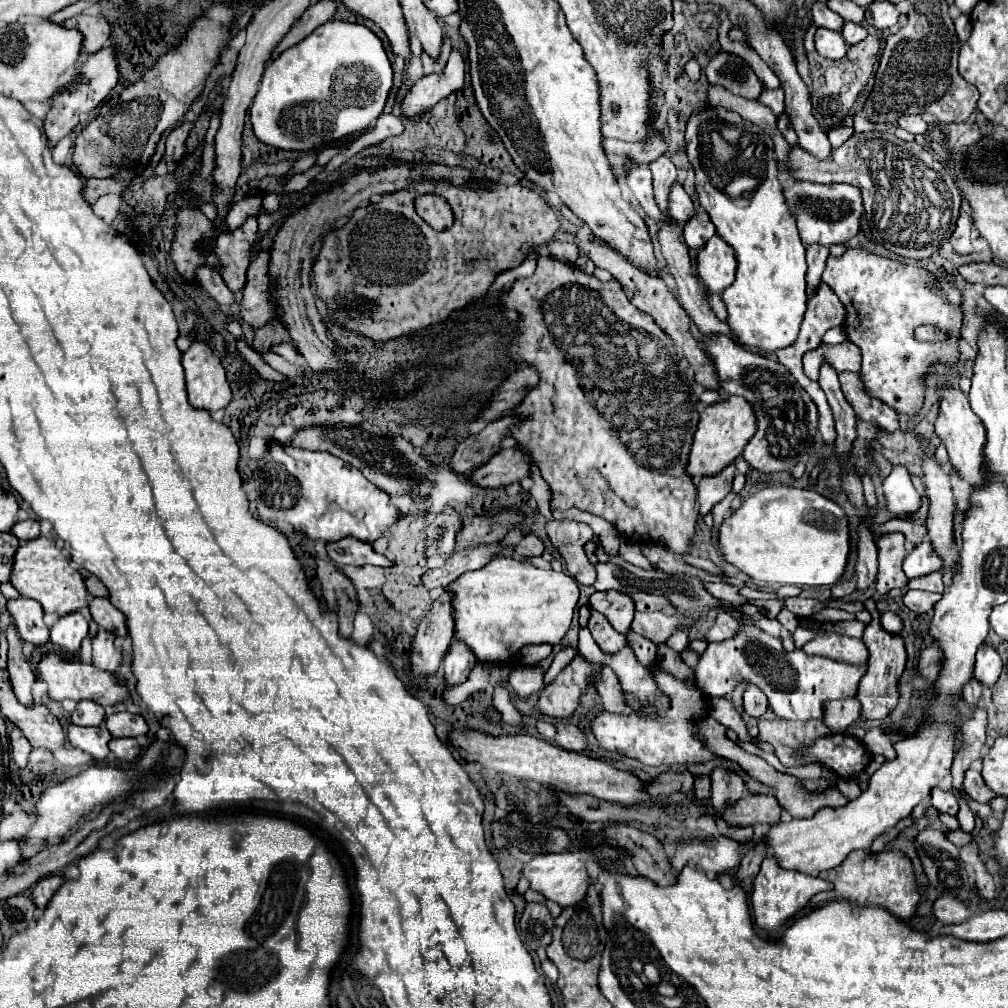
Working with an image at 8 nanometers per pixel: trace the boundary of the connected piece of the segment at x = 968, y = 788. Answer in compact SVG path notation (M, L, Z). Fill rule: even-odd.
M967 770L967 774L965 774L965 792L975 802L981 802L981 804L989 804L997 796L993 790L987 788L981 772L977 772L977 770Z

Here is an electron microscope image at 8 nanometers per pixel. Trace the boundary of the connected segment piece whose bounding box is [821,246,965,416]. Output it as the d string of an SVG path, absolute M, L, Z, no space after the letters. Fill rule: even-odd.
M859 246L845 250L839 258L829 256L821 280L839 296L847 310L843 330L861 350L863 366L859 378L867 394L891 406L895 412L915 416L923 408L923 380L931 374L933 364L955 366L959 362L959 340L965 318L963 292L917 264L879 256ZM923 324L945 332L945 340L919 342L915 328Z

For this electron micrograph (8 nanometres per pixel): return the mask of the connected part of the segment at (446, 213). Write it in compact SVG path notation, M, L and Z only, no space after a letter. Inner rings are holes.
M421 196L421 200L417 200L417 214L435 230L445 230L453 224L453 212L449 204L445 204L445 200L439 196Z

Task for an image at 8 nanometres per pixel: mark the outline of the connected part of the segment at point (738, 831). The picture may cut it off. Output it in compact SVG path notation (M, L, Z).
M717 816L715 822L717 822L719 834L729 836L729 838L733 838L733 840L737 840L737 842L749 842L749 840L753 840L754 838L752 826L748 826L747 828L735 828L735 826L729 826L725 820L721 820L721 816Z

